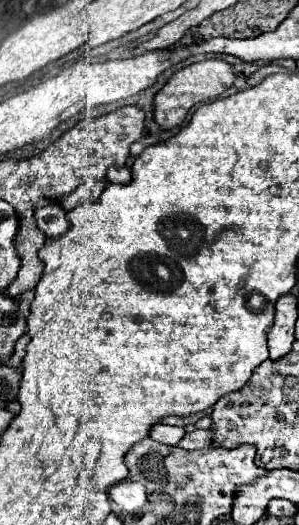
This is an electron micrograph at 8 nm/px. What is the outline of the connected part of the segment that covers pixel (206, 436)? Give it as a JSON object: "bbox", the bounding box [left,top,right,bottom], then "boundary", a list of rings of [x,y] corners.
{"bbox":[178,429,212,449],"boundary":[[[196,429],[192,433],[186,433],[184,439],[178,443],[182,449],[204,449],[212,445],[212,429]]]}

